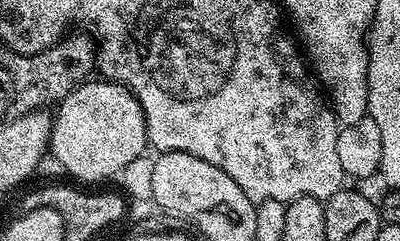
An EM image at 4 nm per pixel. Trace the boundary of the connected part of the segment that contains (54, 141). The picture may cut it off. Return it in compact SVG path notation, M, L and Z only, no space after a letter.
M109 81L81 83L57 104L50 124L49 154L74 179L98 185L101 179L121 176L128 161L147 154L146 122L140 103L127 87Z

